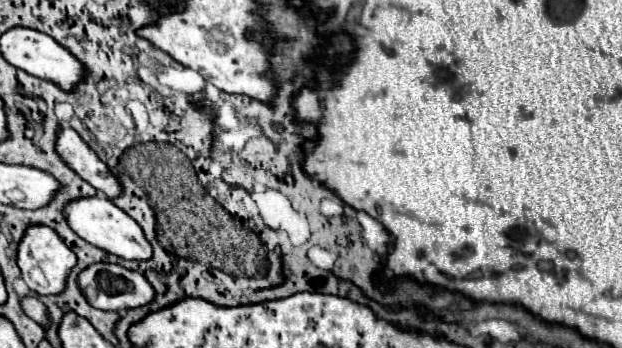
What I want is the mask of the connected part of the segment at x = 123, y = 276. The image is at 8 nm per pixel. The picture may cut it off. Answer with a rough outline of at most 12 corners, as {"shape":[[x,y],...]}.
{"shape":[[93,263],[77,275],[87,303],[127,311],[155,297],[141,273]]}

